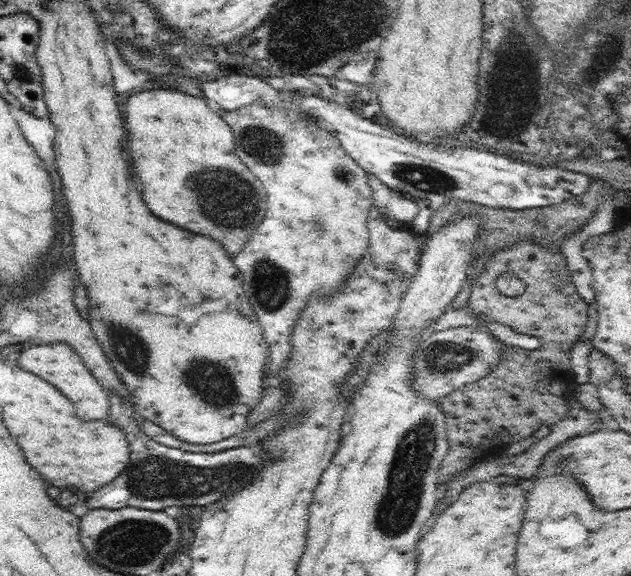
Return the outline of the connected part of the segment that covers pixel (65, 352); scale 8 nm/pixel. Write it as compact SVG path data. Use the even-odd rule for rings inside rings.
M66 341L54 342L50 345L34 346L36 350L32 352L22 352L18 358L18 366L38 374L40 378L54 384L58 390L62 390L62 394L66 394L78 412L78 418L82 420L104 420L106 416L110 416L110 400L108 389L102 386L94 374L86 368L82 357L76 353L74 347L66 343Z

